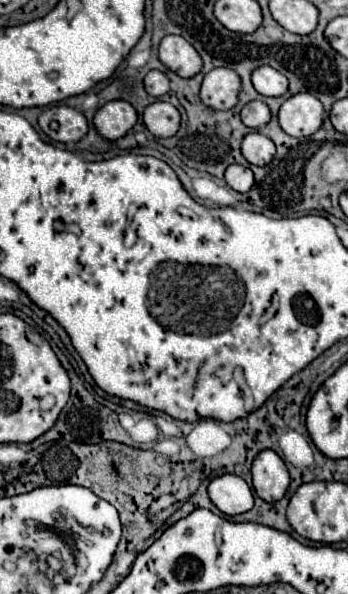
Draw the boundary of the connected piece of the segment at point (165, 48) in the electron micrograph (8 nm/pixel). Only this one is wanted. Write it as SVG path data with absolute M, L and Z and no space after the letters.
M165 35L159 45L159 59L181 77L195 77L203 69L203 61L195 47L179 35Z

